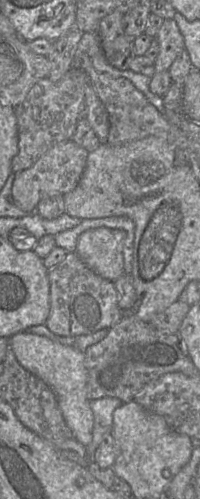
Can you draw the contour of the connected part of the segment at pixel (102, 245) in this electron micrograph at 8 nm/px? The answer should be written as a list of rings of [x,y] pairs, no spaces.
[[[100,227],[82,233],[75,253],[97,275],[115,282],[124,272],[124,232]]]

